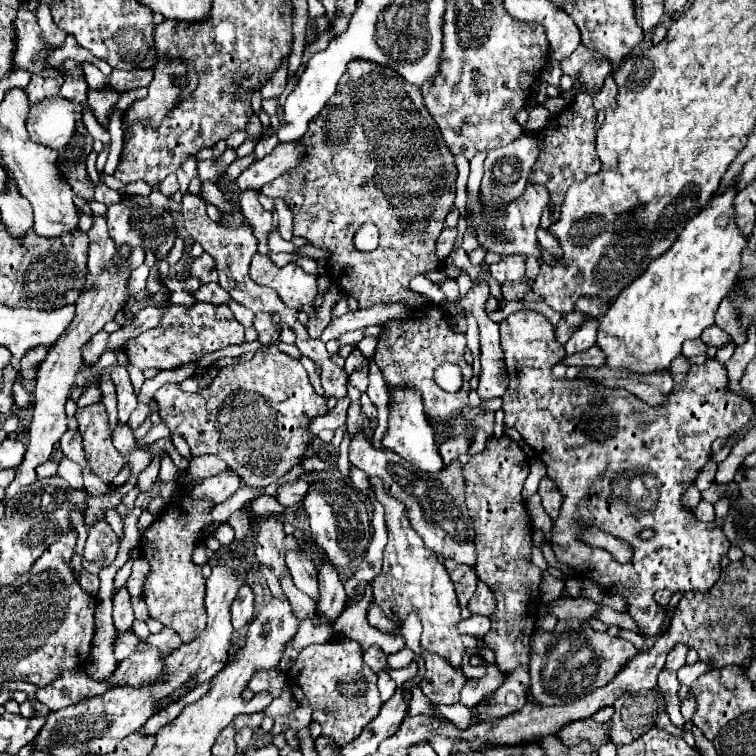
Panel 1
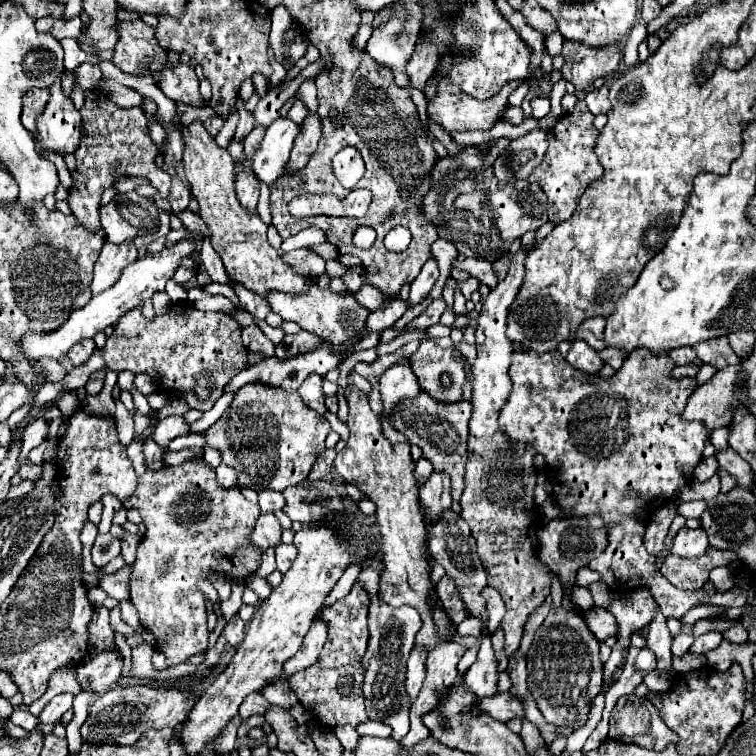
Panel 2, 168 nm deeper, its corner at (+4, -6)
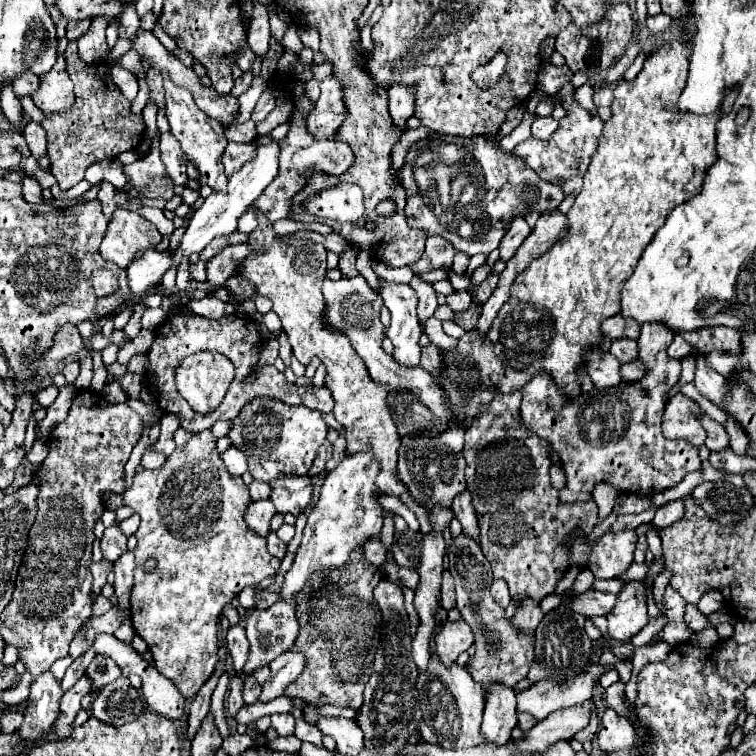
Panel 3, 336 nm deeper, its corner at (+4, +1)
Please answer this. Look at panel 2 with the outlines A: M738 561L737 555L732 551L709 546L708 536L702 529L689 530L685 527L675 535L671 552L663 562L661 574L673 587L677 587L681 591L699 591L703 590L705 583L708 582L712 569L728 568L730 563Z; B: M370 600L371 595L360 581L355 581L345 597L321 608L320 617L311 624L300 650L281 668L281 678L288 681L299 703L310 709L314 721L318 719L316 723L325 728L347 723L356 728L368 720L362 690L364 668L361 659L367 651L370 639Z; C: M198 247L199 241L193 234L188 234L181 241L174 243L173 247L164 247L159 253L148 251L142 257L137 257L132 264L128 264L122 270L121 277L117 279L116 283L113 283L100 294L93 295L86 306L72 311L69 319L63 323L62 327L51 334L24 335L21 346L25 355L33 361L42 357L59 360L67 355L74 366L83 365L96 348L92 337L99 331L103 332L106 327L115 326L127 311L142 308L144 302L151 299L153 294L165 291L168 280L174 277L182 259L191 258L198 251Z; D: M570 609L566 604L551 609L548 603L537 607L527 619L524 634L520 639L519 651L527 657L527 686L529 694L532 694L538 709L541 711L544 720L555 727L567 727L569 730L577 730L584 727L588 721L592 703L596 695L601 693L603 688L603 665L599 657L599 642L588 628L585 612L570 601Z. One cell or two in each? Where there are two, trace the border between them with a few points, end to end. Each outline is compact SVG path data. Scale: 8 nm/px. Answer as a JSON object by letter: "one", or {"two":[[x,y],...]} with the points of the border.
{"A":{"two":[[709,546],[702,554],[695,557],[685,557],[671,552]]},"B":{"two":[[319,619],[326,624],[326,637],[317,659],[287,680]]},"C":{"two":[[91,338],[82,338],[66,352],[67,354]]},"D":{"two":[[551,609],[535,631],[525,656]]}}

